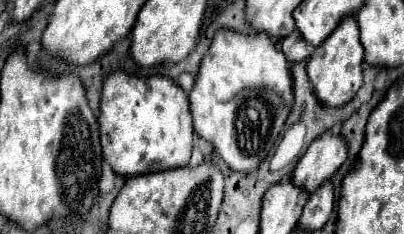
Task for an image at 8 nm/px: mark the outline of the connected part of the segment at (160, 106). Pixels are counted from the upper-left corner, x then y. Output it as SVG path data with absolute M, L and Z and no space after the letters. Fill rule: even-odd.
M111 72L103 78L99 104L101 150L119 176L139 176L187 166L193 146L193 120L187 94L165 76L139 80L133 74Z

